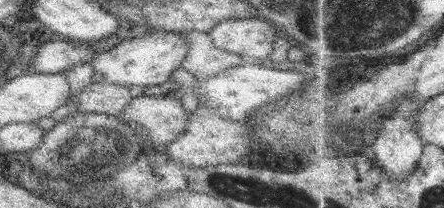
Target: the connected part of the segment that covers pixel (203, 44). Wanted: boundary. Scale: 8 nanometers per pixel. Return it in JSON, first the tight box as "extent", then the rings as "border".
{"extent":[180,31,242,81],"border":[[[187,31],[183,36],[189,49],[180,67],[198,81],[216,77],[221,70],[238,66],[242,60],[237,54],[216,48],[208,33]]]}

